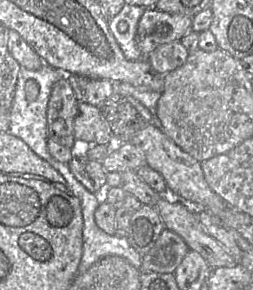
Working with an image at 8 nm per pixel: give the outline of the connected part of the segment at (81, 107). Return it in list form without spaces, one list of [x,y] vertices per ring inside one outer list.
[[[79,102],[73,124],[76,139],[85,141],[88,145],[107,145],[113,133],[102,116],[98,107]]]

